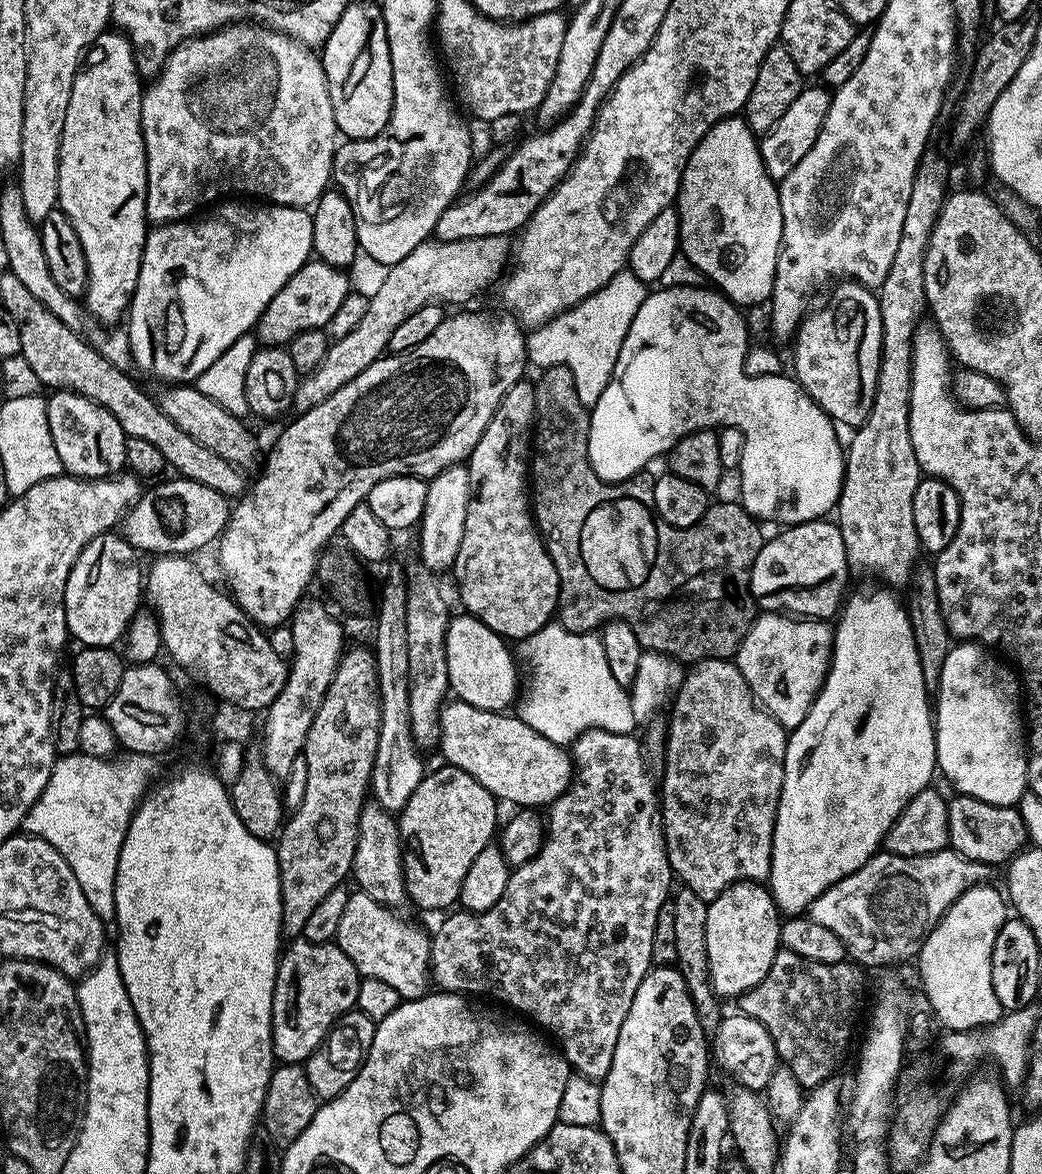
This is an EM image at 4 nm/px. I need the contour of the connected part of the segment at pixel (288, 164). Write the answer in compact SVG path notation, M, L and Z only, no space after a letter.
M251 22L227 24L225 28L218 28L215 32L205 32L203 36L194 36L191 40L183 41L168 55L164 67L149 84L152 85L149 88L147 85L142 92L140 121L144 135L148 179L146 214L153 225L195 217L198 210L215 205L225 198L259 198L270 204L311 209L320 195L329 191L332 160L336 157L338 147L334 106L330 106L330 90L324 73L324 61L307 44L299 44L294 38L276 32L272 28L266 28L262 24Z

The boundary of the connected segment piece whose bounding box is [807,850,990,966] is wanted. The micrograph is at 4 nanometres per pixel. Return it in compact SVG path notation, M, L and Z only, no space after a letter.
M945 850L925 856L896 856L893 852L879 851L866 861L857 872L834 882L808 907L807 915L822 926L830 926L842 938L845 953L861 966L868 964L900 964L903 960L919 957L920 947L944 917L946 910L958 897L989 879L989 865L967 860L965 856Z

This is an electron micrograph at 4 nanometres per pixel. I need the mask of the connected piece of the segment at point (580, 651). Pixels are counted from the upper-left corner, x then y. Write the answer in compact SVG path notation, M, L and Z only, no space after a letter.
M550 622L521 641L518 648L519 659L526 661L530 670L530 688L519 701L518 715L538 734L568 746L588 729L633 733L629 691L620 687L610 672L597 633L566 631L559 622Z

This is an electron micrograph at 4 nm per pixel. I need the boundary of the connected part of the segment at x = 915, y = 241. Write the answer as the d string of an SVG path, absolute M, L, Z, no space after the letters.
M932 150L925 151L916 169L906 218L902 221L902 238L886 282L878 289L882 310L882 354L874 406L863 428L851 433L852 445L846 448L844 485L834 509L835 523L840 526L846 558L853 573L869 572L881 576L885 585L900 590L912 578L912 570L922 556L918 530L914 530L914 490L922 478L920 463L910 442L910 392L912 390L912 339L926 316L926 250L938 214L950 195L948 164Z

